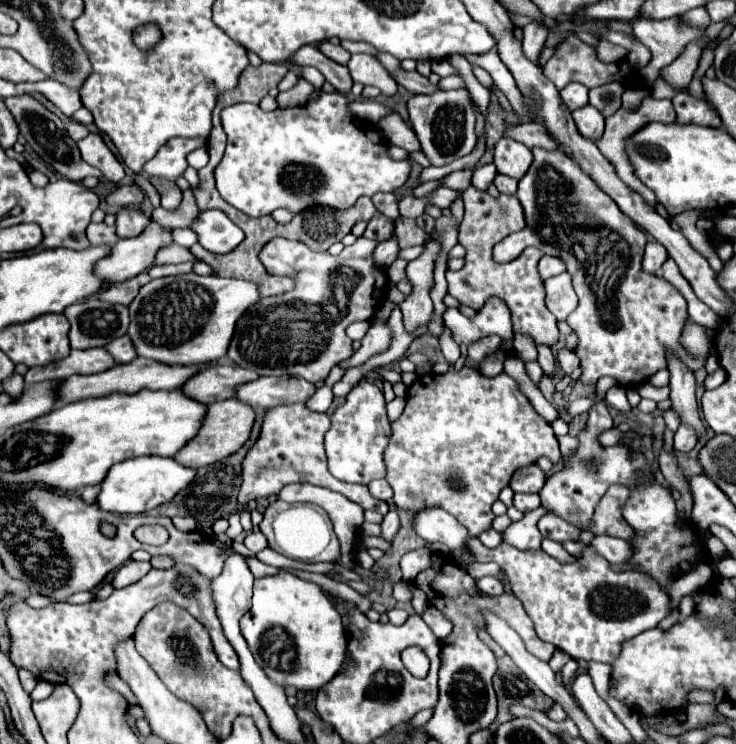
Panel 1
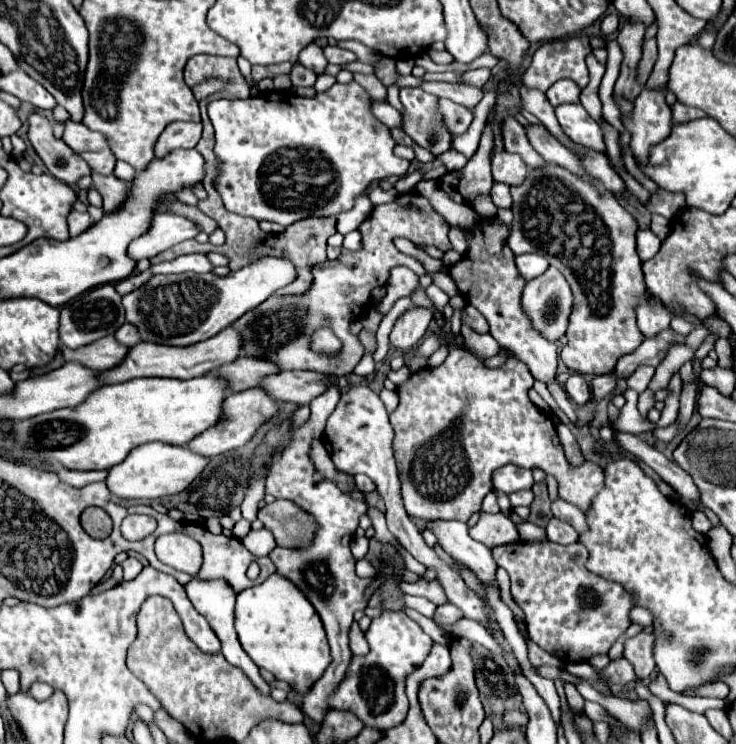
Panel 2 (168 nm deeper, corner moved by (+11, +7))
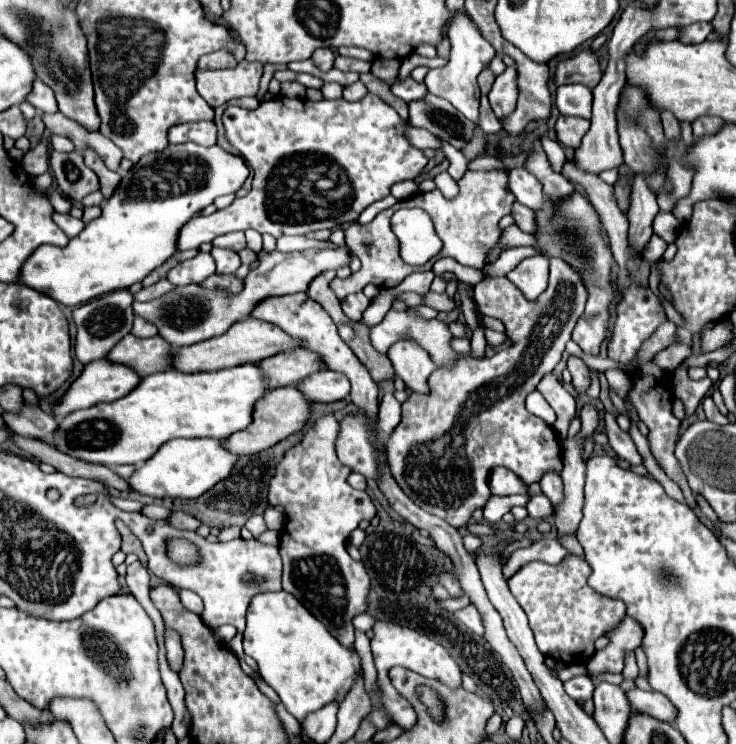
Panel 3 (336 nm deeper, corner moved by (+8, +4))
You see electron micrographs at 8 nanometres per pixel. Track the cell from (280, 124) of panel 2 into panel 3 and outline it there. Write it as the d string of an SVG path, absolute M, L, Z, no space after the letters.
M367 94L361 102L347 100L291 100L277 96L261 102L255 110L229 106L223 114L227 140L241 152L253 168L253 188L245 198L233 200L231 206L217 210L201 220L191 220L179 234L179 250L199 248L217 236L253 228L261 234L281 238L285 234L307 234L321 228L337 228L345 222L357 222L359 214L373 202L391 194L391 186L403 180L417 178L427 166L423 152L409 144L405 128L407 122L383 100Z

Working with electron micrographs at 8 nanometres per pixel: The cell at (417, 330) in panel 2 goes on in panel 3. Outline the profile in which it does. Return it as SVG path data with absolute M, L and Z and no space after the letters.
M399 340L389 348L387 356L395 368L395 374L407 384L411 392L429 394L427 378L435 370L435 364L427 352L423 352L423 348L407 340Z

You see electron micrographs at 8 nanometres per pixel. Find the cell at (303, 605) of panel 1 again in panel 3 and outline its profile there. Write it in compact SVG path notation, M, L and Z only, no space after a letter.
M263 592L247 610L243 650L257 662L261 678L277 692L279 700L299 722L307 714L331 702L343 702L361 672L361 656L343 646L323 624L317 622L295 596L287 592Z

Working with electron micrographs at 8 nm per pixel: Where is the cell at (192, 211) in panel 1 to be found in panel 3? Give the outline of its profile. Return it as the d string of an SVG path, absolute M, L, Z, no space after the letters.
M229 232L225 236L217 236L213 240L213 246L219 246L219 248L231 248L235 252L243 250L247 244L245 244L245 234L243 232Z

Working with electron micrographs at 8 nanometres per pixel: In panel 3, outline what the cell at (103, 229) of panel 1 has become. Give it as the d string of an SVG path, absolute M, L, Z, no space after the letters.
M53 212L53 222L69 236L69 238L75 238L83 228L85 224L77 218L71 218L69 214L59 214L59 212Z

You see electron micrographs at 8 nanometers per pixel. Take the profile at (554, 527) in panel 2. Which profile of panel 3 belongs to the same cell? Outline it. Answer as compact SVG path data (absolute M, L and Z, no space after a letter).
M567 534L567 536L561 536L561 538L557 538L571 554L575 554L575 556L583 556L583 548L581 548L581 544L575 540L575 534Z

